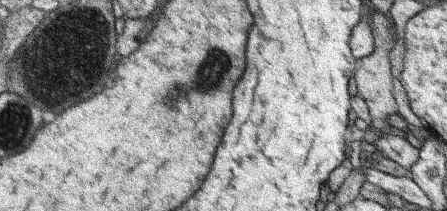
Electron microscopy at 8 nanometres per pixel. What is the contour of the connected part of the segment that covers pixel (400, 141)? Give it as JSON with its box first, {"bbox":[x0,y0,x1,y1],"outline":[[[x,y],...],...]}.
{"bbox":[370,133,420,170],"outline":[[[383,133],[372,142],[377,148],[375,155],[370,156],[373,164],[381,157],[389,158],[407,170],[419,162],[420,148],[415,148],[405,137],[397,137],[395,134]]]}

